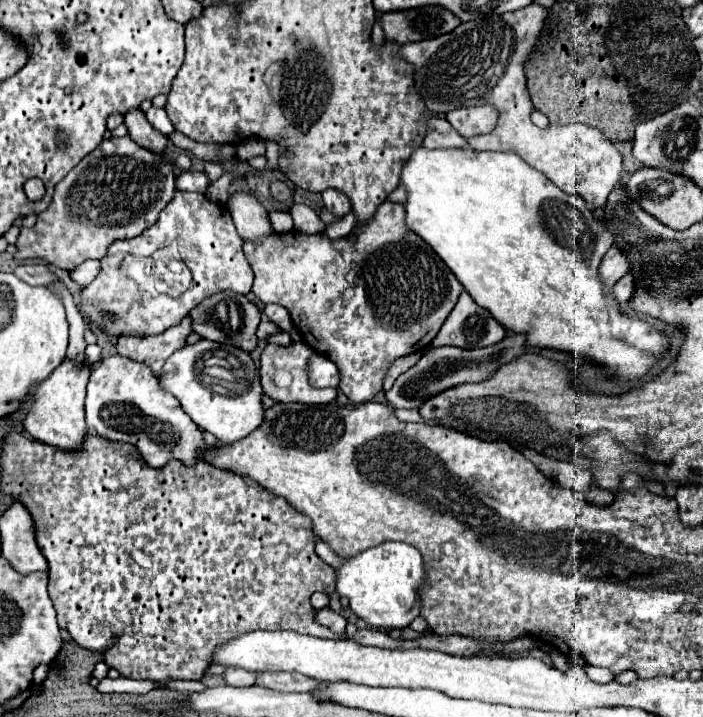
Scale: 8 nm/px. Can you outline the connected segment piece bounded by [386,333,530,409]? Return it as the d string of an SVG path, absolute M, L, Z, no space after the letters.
M506 335L500 343L484 349L460 349L460 347L430 347L424 357L406 373L402 373L390 391L386 391L386 399L392 407L402 407L402 409L418 409L424 399L430 399L432 395L446 391L450 387L456 387L460 383L478 383L486 377L490 377L500 365L510 363L516 359L520 353L530 351L526 347L526 335Z

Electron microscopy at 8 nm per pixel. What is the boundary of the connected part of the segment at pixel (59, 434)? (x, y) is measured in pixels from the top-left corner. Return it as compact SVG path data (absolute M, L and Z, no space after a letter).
M64 361L52 371L46 381L32 389L34 405L30 409L30 415L26 415L24 419L24 427L36 441L50 443L52 447L58 447L62 451L80 451L88 435L88 427L84 421L84 395L88 375L88 367L76 369L72 361Z

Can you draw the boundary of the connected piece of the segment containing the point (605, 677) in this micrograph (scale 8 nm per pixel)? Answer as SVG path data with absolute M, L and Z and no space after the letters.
M586 665L586 673L592 681L598 681L598 683L610 683L614 679L614 673L612 671L606 671L602 667L592 667L592 665Z

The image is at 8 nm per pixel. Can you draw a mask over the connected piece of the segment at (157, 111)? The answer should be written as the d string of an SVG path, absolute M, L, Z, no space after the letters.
M150 107L146 111L146 117L152 123L152 127L156 127L160 133L170 135L174 131L174 127L172 127L172 123L170 123L170 119L168 119L168 115L166 115L166 111L162 107Z

